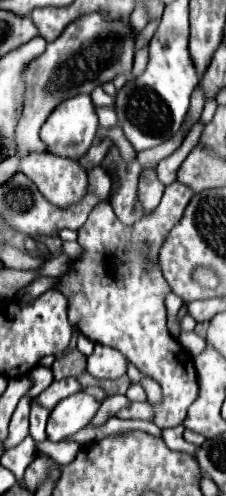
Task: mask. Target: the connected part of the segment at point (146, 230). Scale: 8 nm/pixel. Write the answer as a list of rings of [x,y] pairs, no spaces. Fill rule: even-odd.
[[[172,182],[166,186],[166,192],[162,196],[160,206],[156,212],[148,218],[138,220],[132,228],[124,228],[118,218],[112,212],[112,206],[104,200],[100,202],[88,216],[86,224],[78,230],[78,242],[86,250],[86,256],[78,262],[72,262],[70,270],[60,278],[60,292],[68,298],[68,318],[70,324],[76,326],[88,340],[96,344],[104,344],[110,348],[120,350],[142,374],[152,376],[160,386],[162,386],[162,402],[154,404],[154,424],[158,428],[172,428],[184,422],[186,412],[190,404],[196,400],[196,370],[192,356],[170,336],[166,328],[166,306],[164,306],[164,296],[170,292],[170,286],[166,284],[160,268],[158,268],[158,248],[162,246],[168,230],[182,218],[182,212],[186,204],[192,198],[192,190],[186,188],[180,182]],[[142,244],[148,244],[148,254],[154,260],[152,268],[146,266],[144,262],[144,250]]]

